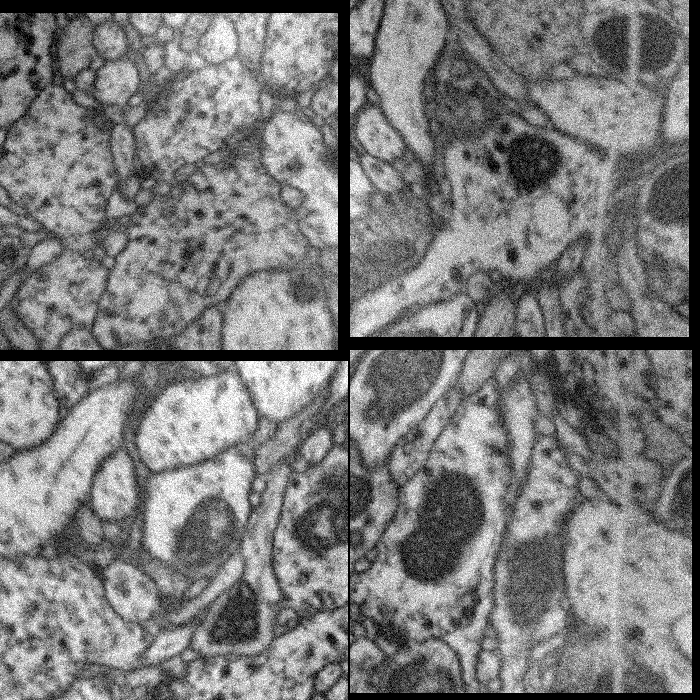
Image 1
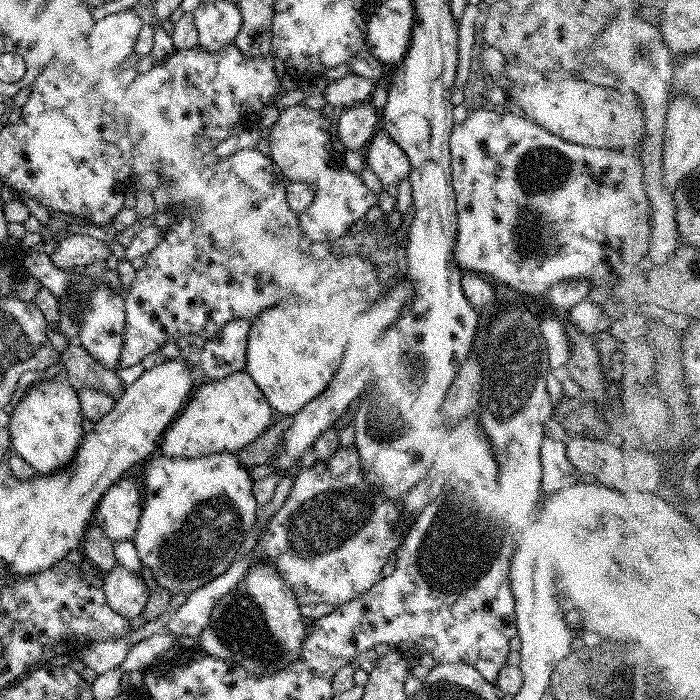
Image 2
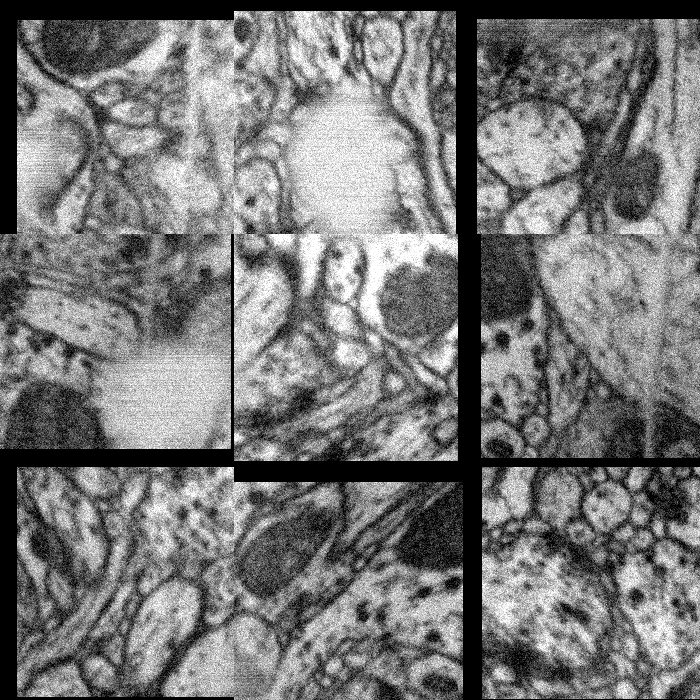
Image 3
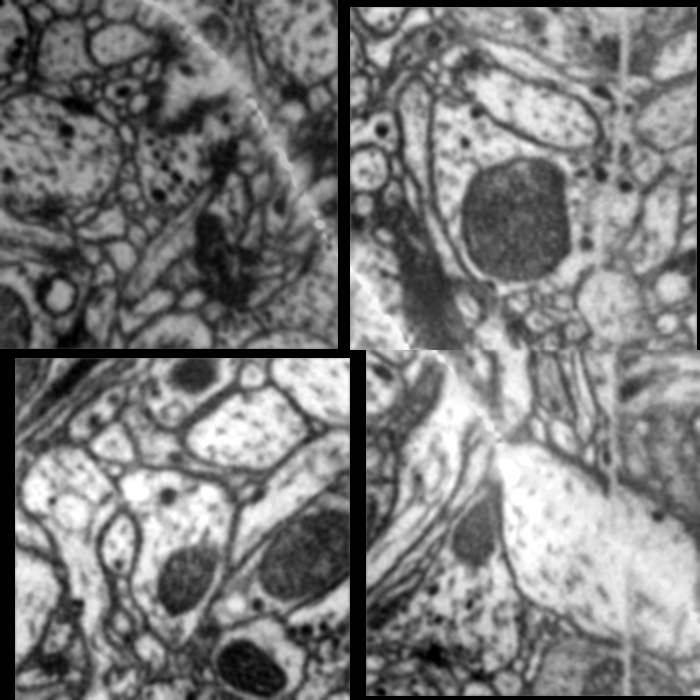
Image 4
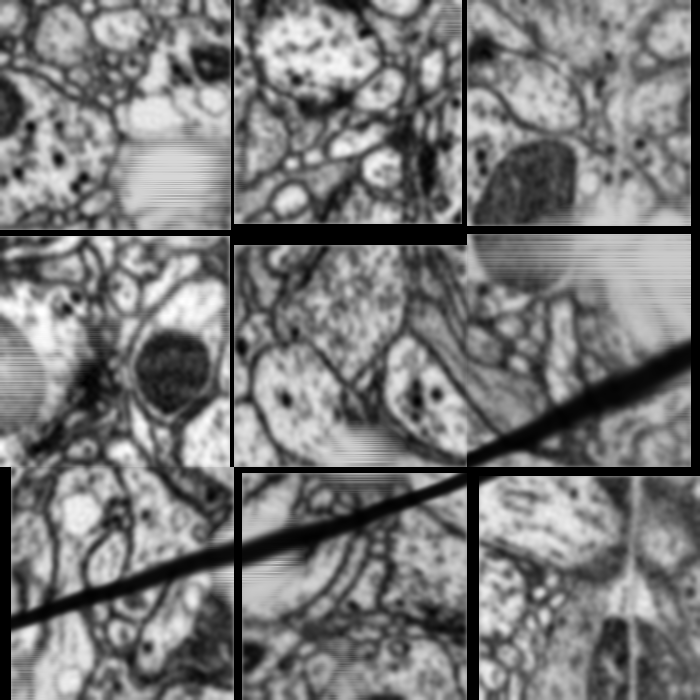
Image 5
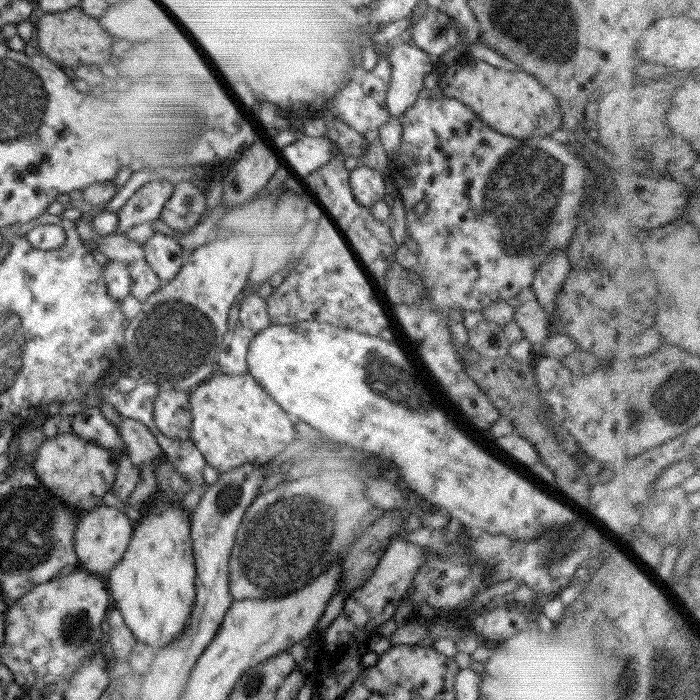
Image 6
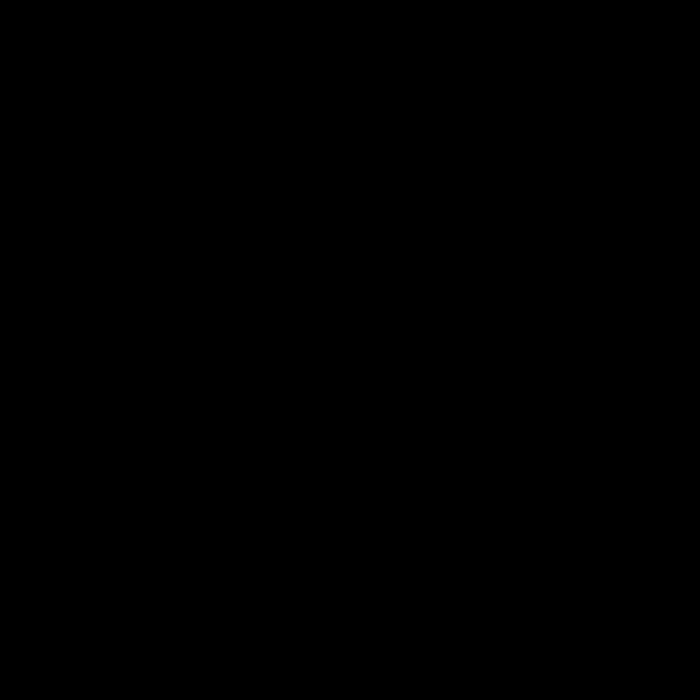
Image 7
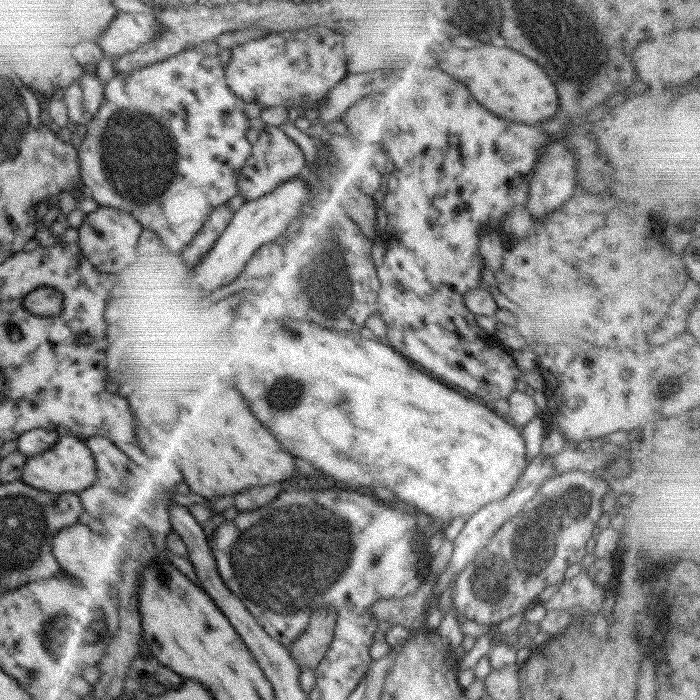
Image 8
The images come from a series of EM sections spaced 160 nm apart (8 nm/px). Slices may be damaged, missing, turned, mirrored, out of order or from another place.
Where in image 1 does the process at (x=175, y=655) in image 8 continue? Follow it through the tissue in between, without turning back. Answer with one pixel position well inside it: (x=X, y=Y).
(x=196, y=519)

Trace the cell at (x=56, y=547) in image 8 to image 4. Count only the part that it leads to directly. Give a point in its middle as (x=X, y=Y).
(x=119, y=547)

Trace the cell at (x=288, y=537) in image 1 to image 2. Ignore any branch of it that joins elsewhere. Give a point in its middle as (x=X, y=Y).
(x=333, y=536)

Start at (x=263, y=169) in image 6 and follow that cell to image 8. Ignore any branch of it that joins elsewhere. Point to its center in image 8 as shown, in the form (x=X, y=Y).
(x=219, y=219)

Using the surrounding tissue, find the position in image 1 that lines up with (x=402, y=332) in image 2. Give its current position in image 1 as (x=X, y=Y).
(x=406, y=320)

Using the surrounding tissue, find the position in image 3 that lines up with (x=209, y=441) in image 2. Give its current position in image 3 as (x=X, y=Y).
(x=203, y=689)

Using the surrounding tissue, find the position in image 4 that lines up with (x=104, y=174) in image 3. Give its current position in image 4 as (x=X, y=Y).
(x=558, y=372)

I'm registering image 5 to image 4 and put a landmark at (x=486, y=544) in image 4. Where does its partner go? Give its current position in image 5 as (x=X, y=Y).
(x=457, y=529)

